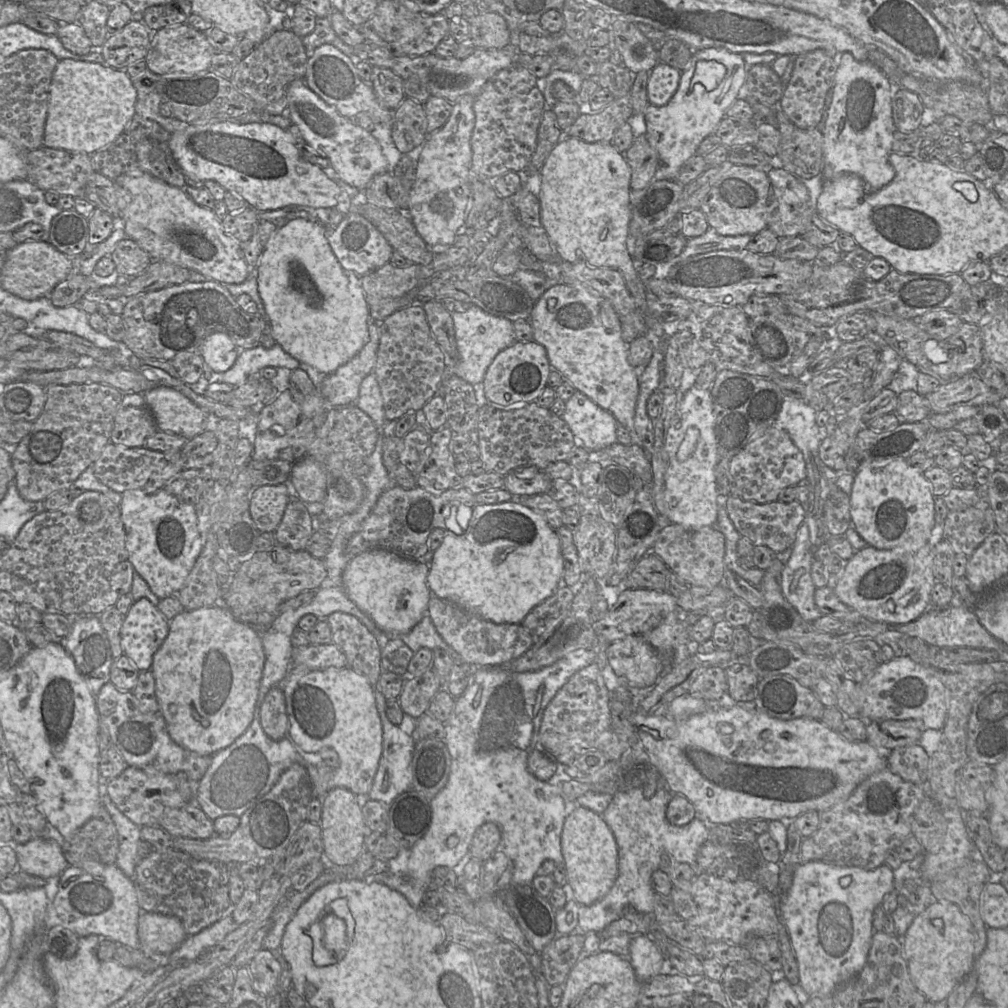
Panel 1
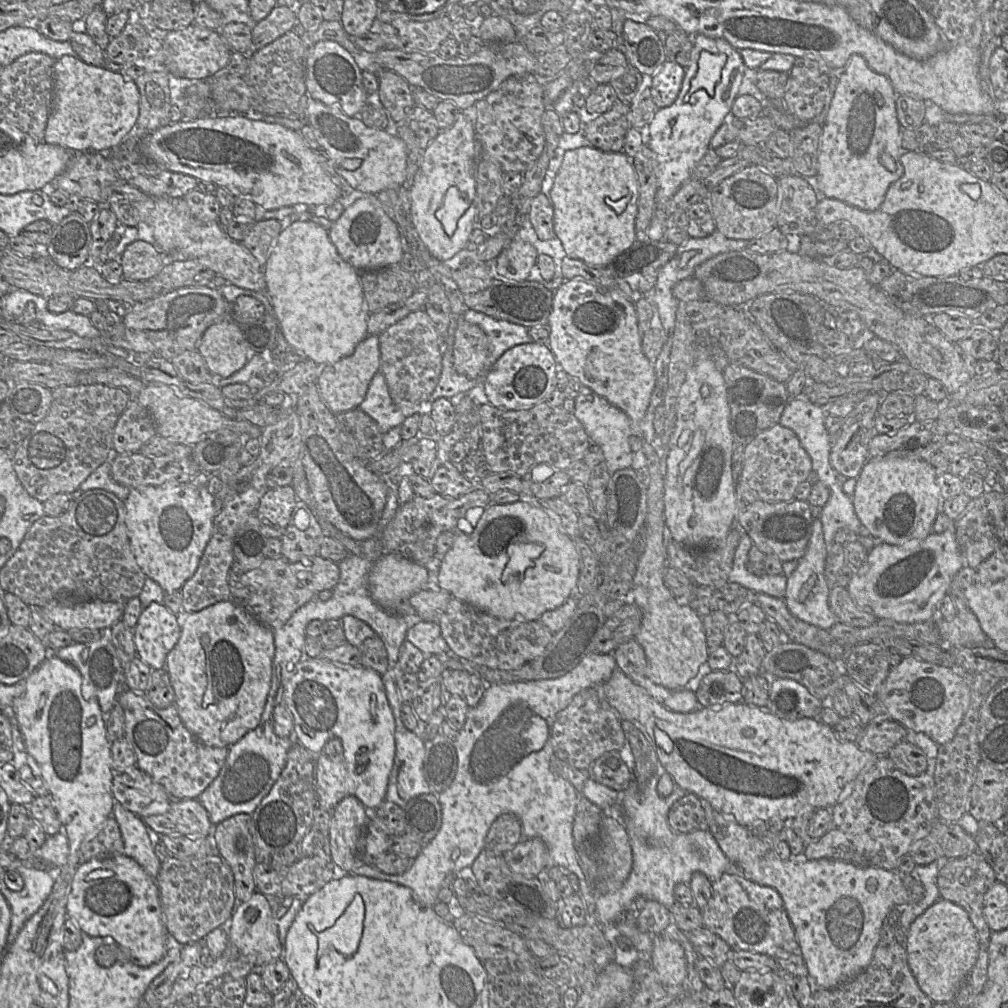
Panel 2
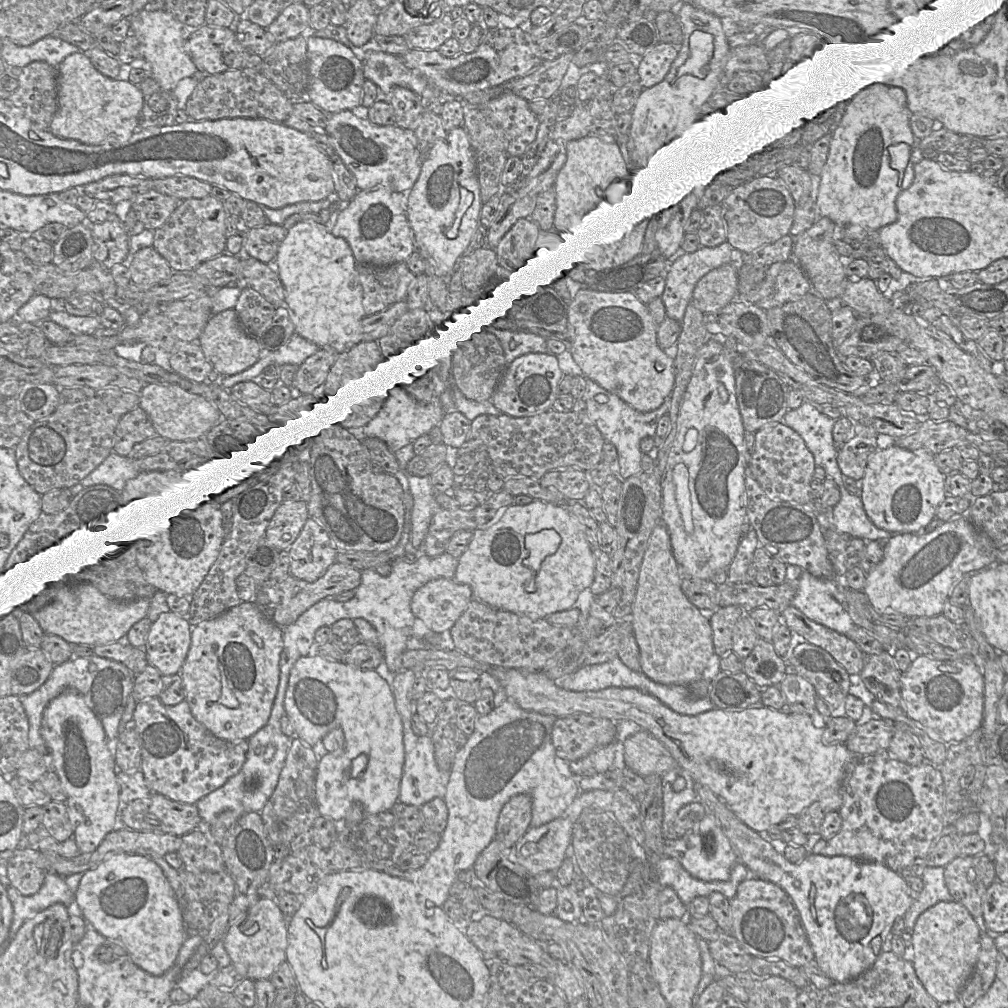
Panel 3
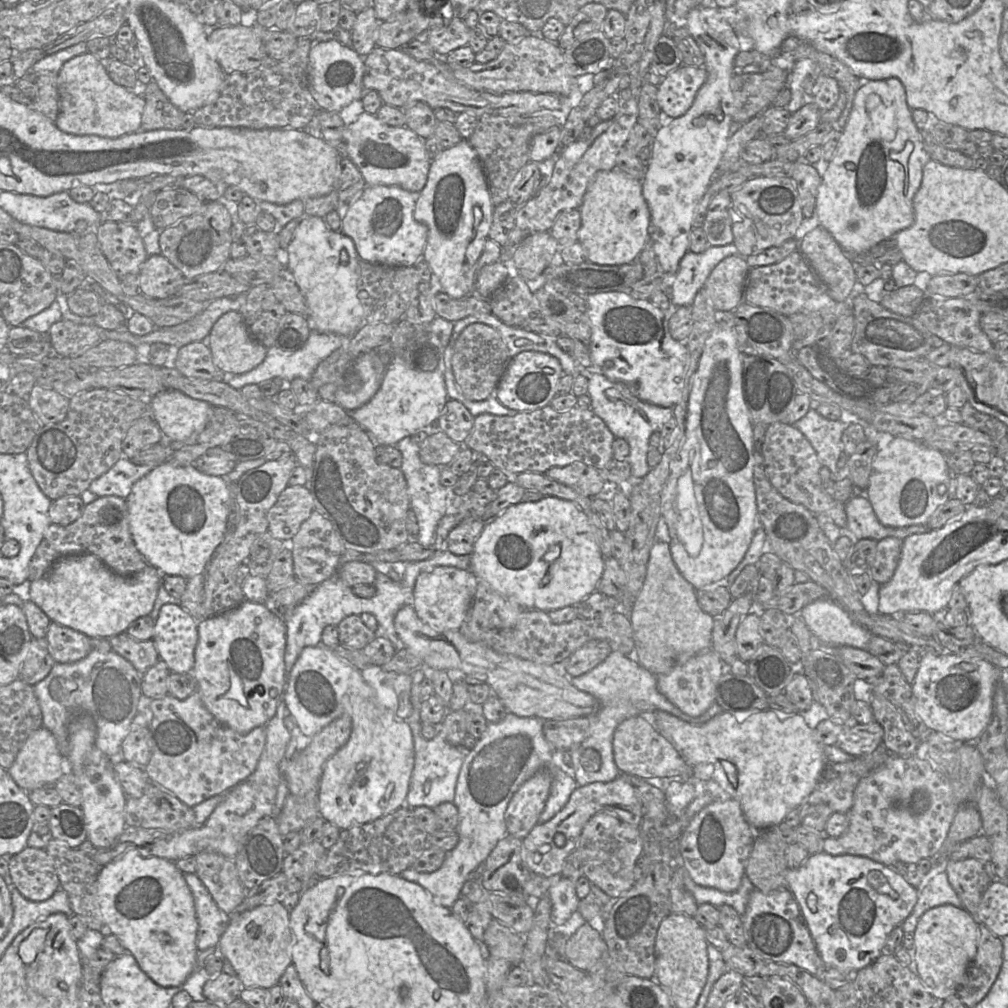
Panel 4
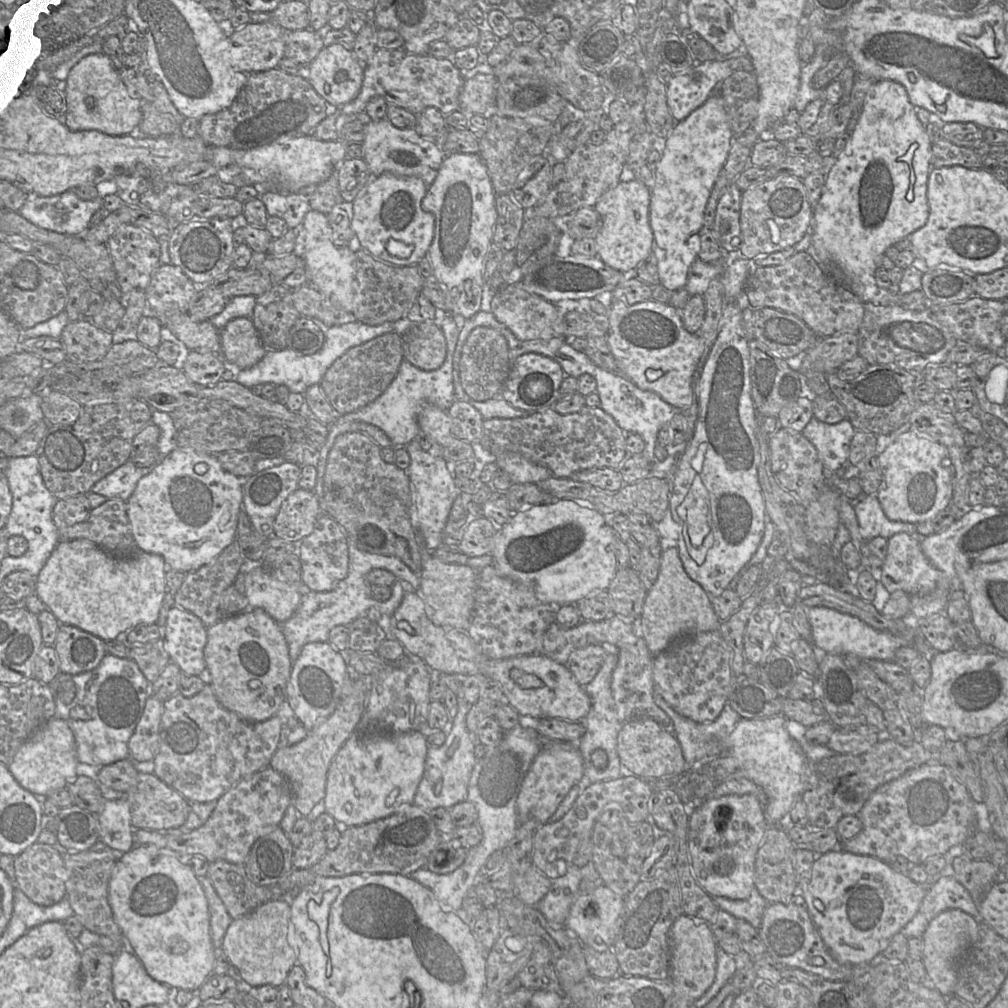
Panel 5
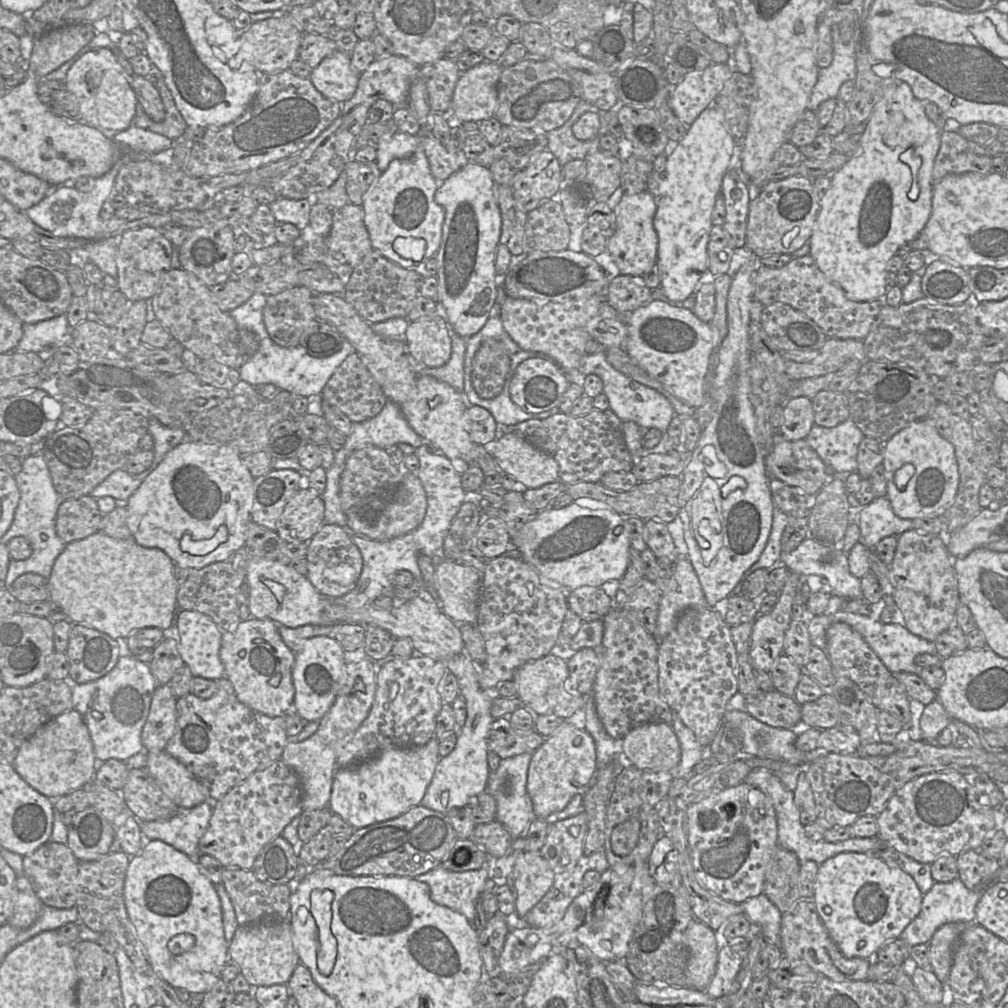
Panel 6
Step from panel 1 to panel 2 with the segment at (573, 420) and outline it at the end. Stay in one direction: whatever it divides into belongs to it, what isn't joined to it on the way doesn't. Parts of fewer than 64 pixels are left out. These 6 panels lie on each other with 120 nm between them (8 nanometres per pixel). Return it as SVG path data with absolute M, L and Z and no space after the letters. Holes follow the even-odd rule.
M581 386L574 401L573 414L583 425L591 444L596 444L601 448L609 473L612 475L616 471L631 468L634 453L630 448L629 438L633 435L633 423L629 417L586 386Z

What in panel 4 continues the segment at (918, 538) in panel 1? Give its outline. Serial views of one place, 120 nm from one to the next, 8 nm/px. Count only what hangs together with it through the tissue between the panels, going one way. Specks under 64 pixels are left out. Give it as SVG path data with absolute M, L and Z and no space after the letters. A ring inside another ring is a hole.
M896 437L886 448L877 452L865 494L883 525L890 527L927 525L937 509L949 501L950 479L951 473L944 453L928 447L922 441Z

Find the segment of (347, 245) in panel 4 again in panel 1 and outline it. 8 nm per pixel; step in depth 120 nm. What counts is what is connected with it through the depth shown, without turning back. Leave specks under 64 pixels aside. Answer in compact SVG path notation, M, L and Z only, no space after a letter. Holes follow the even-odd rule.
M298 218L277 228L269 238L256 268L252 269L257 274L258 291L276 343L300 363L329 375L354 358L368 342L370 308L360 277L341 266L330 247L323 224Z

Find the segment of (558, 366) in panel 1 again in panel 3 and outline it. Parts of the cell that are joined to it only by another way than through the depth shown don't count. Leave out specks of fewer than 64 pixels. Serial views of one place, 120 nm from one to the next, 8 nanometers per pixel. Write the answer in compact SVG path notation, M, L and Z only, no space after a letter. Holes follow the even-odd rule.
M580 283L573 284L569 290L566 287L568 328L566 349L570 352L574 362L580 368L582 376L589 378L608 392L618 396L621 400L638 412L651 412L661 406L664 400L671 396L675 383L674 359L666 355L657 344L657 324L653 321L648 307L631 292L605 292L591 289Z

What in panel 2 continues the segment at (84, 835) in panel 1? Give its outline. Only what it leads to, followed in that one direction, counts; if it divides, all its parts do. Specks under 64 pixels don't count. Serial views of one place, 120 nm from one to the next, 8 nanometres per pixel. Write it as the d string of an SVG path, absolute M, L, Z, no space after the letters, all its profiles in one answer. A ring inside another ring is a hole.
M114 817L107 818L101 828L88 835L80 846L80 864L91 859L105 859L124 854L124 841Z

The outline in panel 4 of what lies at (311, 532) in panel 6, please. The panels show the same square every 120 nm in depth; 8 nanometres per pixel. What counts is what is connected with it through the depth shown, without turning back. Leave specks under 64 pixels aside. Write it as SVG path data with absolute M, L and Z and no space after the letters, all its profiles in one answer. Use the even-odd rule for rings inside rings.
M288 486L268 512L268 532L281 541L291 541L314 510L314 500L305 486Z

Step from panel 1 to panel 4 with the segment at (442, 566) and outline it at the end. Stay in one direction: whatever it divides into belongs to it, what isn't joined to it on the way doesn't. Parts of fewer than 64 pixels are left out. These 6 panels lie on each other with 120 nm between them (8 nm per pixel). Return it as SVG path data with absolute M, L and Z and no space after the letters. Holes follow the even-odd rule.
M544 496L534 502L509 506L490 524L485 525L470 555L470 570L499 594L523 610L549 612L566 606L576 606L594 591L604 570L604 560L597 542L596 531L586 513L573 502Z

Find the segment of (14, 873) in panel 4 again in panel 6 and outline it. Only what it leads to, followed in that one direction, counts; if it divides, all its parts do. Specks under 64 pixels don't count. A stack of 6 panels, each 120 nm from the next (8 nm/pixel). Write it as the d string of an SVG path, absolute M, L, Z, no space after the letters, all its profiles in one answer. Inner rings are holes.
M48 841L31 854L23 856L23 874L27 876L45 906L70 909L76 907L78 899L78 864L66 844Z

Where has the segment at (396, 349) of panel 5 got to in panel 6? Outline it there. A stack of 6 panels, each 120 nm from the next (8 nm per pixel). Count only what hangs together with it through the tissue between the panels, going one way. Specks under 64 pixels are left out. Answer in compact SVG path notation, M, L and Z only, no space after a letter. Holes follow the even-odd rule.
M357 353L347 356L330 377L320 396L324 405L337 407L353 423L363 422L377 416L388 401L380 385Z

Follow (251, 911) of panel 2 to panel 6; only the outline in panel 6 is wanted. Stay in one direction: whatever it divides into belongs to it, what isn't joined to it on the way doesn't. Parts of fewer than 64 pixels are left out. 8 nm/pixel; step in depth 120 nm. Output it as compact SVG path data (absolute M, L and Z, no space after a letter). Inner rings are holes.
M289 922L255 923L238 926L228 945L229 960L240 968L240 973L252 987L277 984L287 985L295 968L300 963L293 945Z

